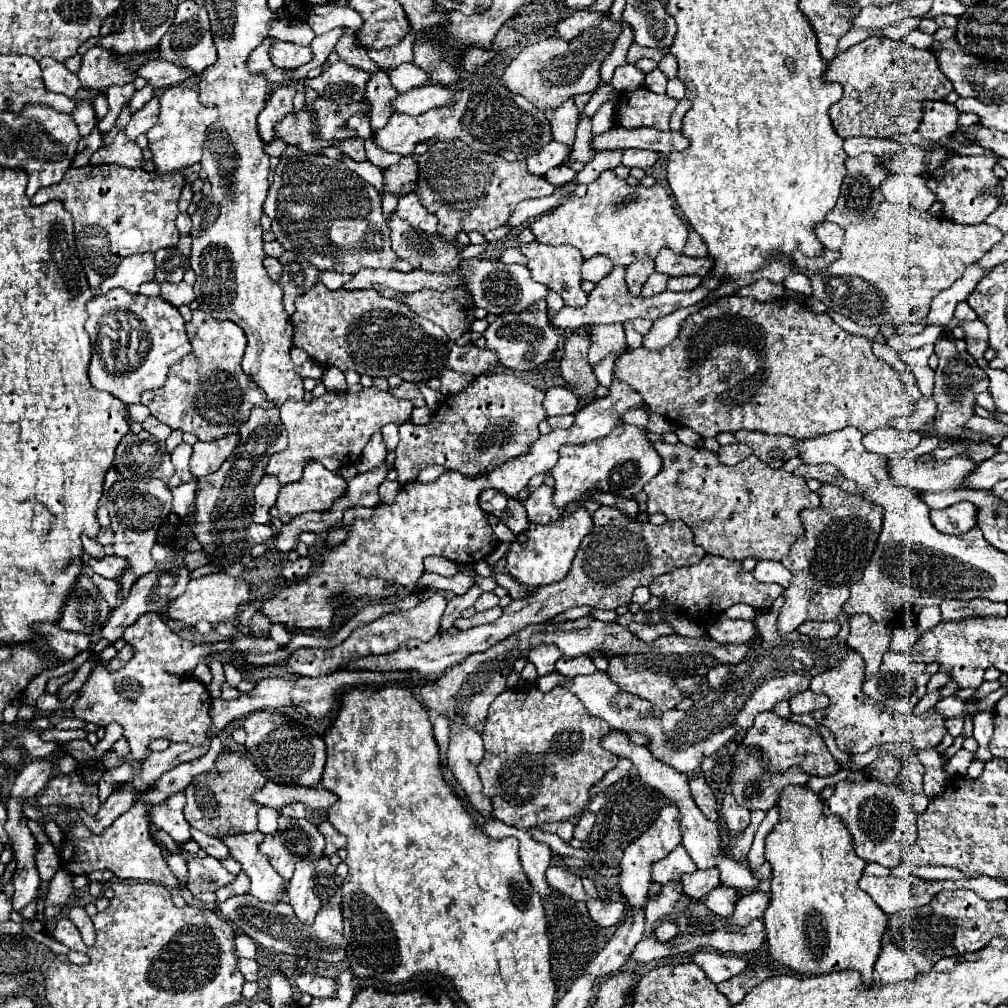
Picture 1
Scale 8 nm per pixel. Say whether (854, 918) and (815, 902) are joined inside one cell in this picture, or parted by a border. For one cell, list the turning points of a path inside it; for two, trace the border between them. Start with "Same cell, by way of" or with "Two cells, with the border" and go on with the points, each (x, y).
Same cell, by way of (831, 919)

